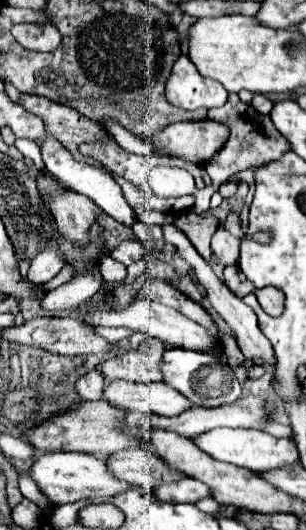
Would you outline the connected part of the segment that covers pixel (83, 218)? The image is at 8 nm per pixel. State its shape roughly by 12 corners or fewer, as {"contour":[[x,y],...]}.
{"contour":[[43,169],[39,196],[59,230],[77,244],[100,208],[83,194],[63,189]]}

